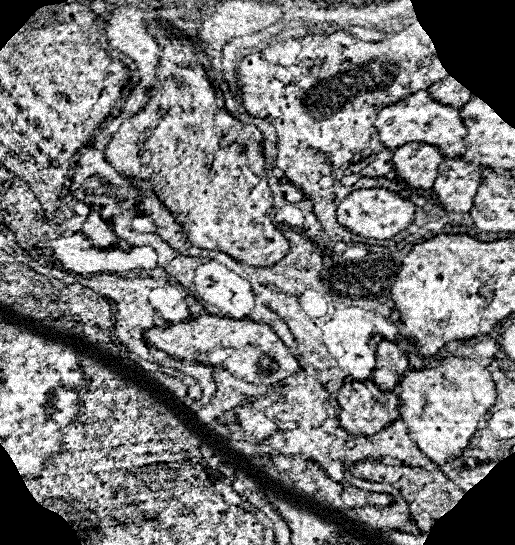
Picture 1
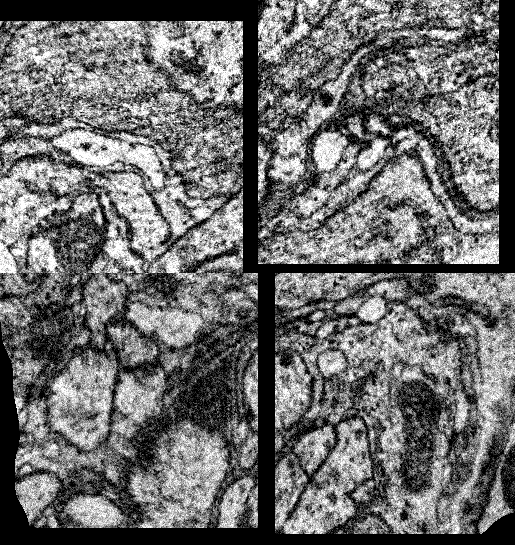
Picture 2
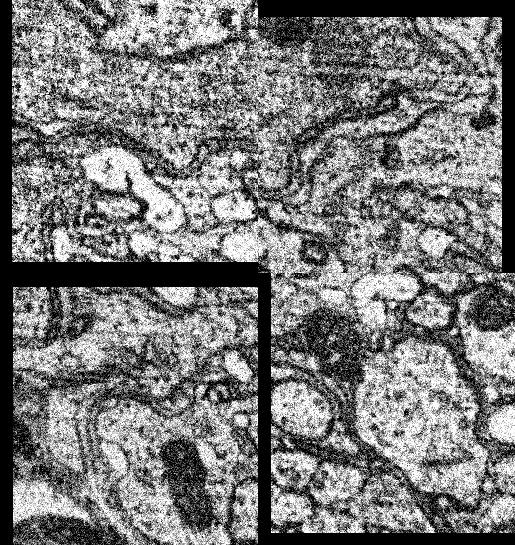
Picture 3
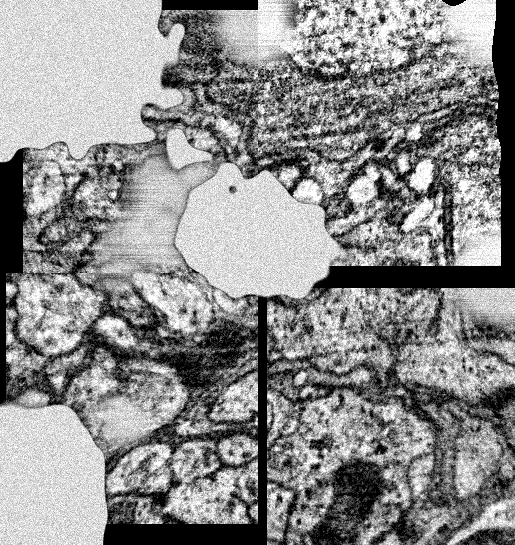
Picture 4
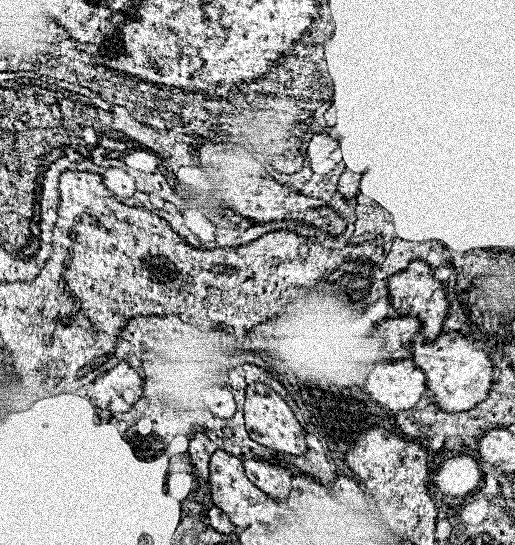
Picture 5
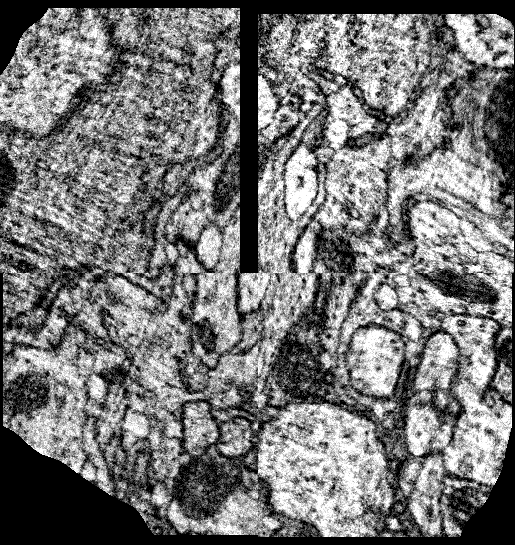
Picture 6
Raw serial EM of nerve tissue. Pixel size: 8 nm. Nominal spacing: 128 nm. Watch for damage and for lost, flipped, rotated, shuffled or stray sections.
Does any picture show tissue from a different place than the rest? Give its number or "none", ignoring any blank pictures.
none

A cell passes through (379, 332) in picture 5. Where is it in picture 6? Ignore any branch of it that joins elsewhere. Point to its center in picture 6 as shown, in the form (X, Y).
(235, 442)

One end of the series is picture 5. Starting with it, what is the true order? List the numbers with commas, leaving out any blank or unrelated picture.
5, 2, 4, 1, 3, 6

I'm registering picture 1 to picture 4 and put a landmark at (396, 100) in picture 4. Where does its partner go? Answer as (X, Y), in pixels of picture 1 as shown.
(27, 298)

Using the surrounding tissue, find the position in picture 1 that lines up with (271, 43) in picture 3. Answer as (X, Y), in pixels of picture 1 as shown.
(101, 443)

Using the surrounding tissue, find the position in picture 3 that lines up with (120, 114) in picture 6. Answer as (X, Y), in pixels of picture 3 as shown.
(181, 77)

